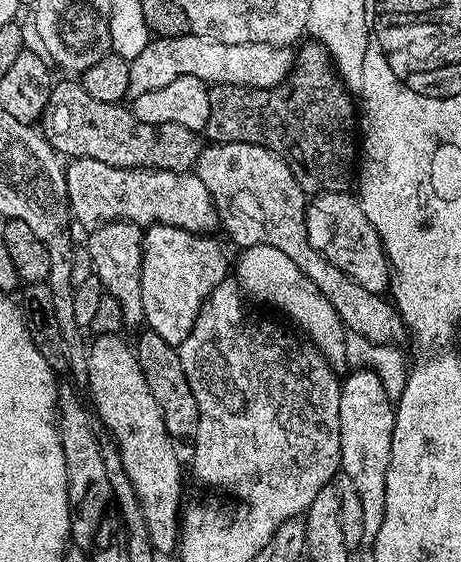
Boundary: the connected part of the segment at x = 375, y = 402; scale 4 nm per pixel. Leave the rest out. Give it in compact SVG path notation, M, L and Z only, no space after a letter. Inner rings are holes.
M354 369L350 376L341 380L342 392L340 393L340 445L342 446L342 466L341 474L352 477L352 481L356 485L356 493L360 493L360 509L364 509L364 533L363 540L373 541L376 533L380 529L380 521L384 521L384 485L386 484L386 470L388 469L388 461L392 457L392 433L394 432L394 408L392 396L386 392L384 385L380 381L380 377L376 377L376 373L369 369Z

